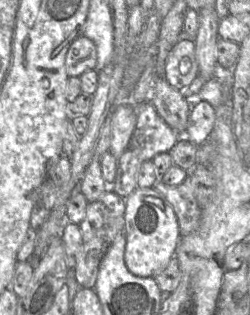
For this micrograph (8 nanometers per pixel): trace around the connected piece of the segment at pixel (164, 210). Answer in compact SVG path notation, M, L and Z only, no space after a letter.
M154 187L137 188L125 199L126 248L124 260L128 270L138 277L155 277L175 256L180 229L176 214L163 194Z

